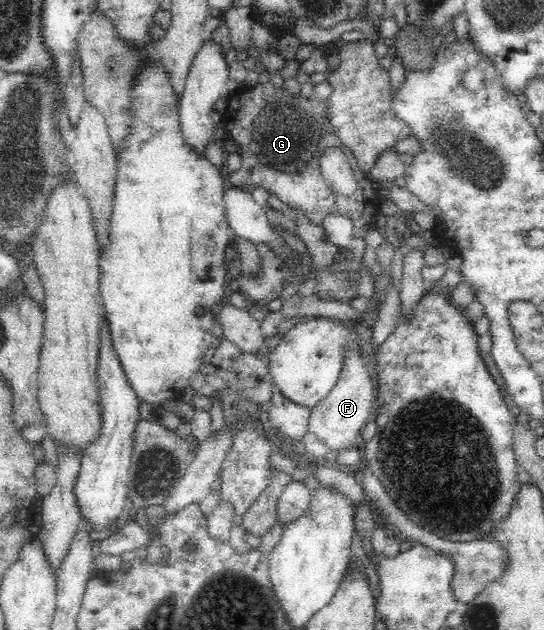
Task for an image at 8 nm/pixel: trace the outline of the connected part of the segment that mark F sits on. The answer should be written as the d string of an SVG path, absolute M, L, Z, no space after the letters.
M348 348L345 351L344 371L340 375L340 381L331 389L326 399L311 409L308 432L316 435L328 451L337 451L338 454L349 449L357 451L363 428L376 409L374 391L376 390L362 360L362 354Z

